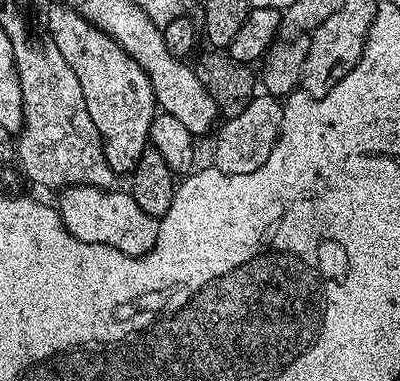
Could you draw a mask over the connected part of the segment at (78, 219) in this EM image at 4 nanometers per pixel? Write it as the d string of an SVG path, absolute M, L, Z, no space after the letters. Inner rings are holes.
M69 186L58 195L58 221L77 240L89 244L105 244L117 248L117 252L139 258L157 244L159 219L141 212L137 200L126 190L108 188L102 190L96 186Z

